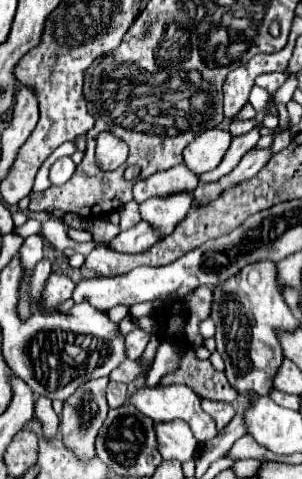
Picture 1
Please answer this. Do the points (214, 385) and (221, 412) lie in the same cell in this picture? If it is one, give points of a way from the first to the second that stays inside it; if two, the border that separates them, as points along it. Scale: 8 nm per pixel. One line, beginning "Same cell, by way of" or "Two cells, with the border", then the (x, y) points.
Two cells, with the border (201, 400), (219, 401), (224, 403), (231, 403), (234, 405)

